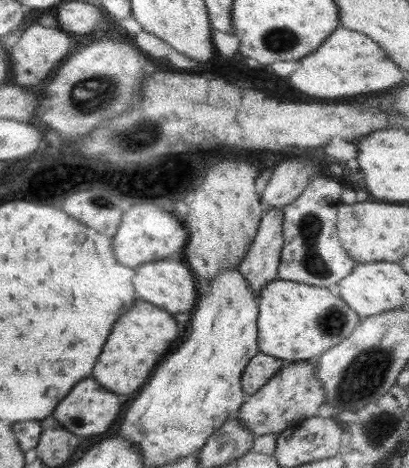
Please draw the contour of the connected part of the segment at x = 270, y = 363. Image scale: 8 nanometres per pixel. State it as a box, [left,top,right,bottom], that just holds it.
[241,352,285,396]

